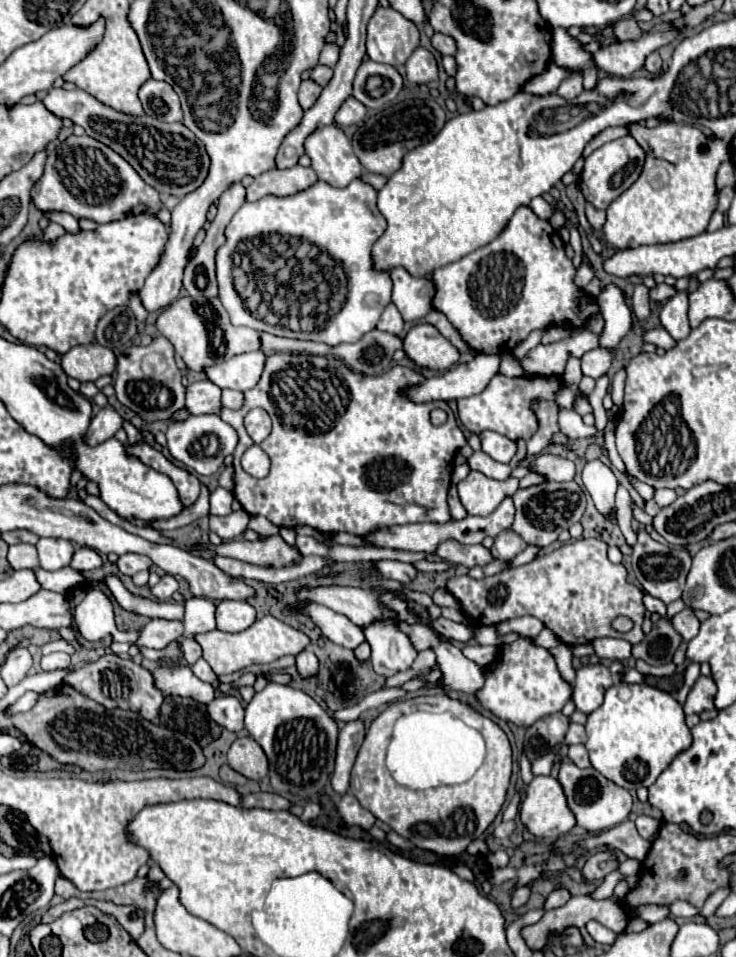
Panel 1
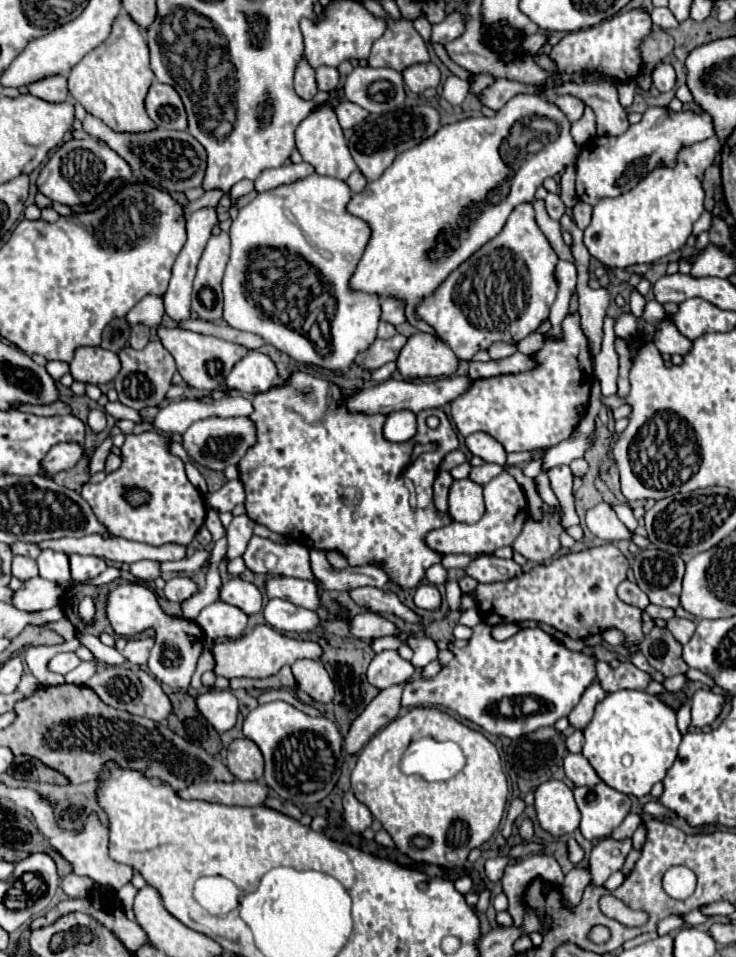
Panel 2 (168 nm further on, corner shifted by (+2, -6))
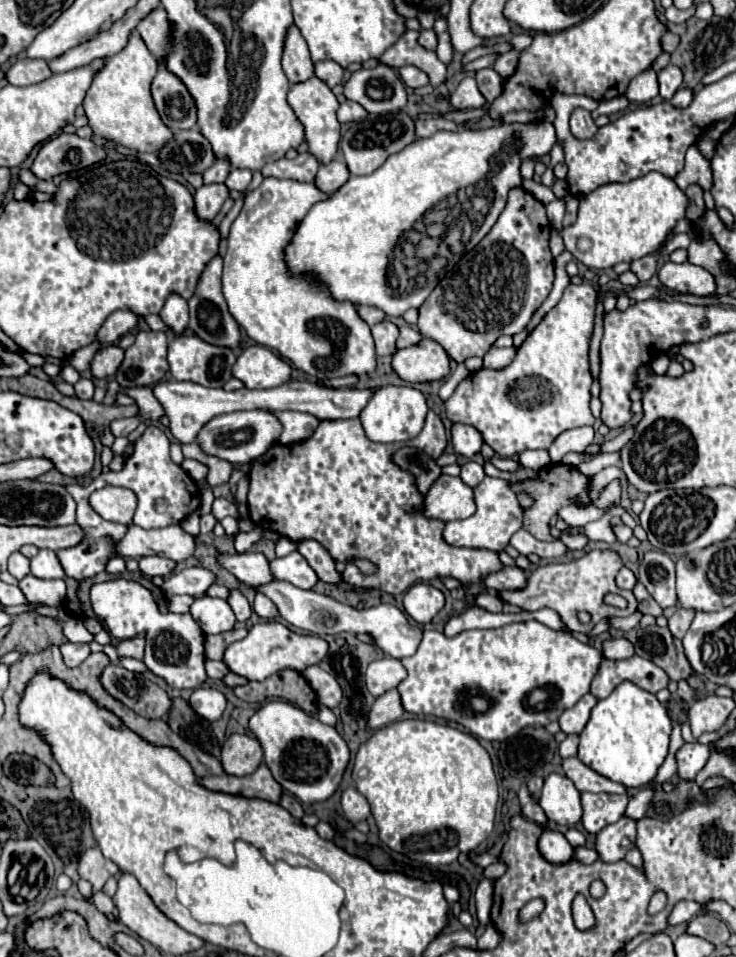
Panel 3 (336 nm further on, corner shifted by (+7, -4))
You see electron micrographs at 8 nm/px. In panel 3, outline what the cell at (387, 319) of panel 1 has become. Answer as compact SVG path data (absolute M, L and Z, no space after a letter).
M384 319L378 325L374 325L372 327L372 337L374 337L374 343L376 343L376 353L380 357L386 357L386 355L394 355L396 353L398 327L392 321Z

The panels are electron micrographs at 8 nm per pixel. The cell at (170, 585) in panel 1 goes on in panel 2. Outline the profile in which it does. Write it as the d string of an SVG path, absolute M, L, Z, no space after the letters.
M175 577L171 581L165 583L165 597L169 601L175 601L175 603L183 603L185 599L189 599L193 593L197 591L197 585L189 579L189 577Z

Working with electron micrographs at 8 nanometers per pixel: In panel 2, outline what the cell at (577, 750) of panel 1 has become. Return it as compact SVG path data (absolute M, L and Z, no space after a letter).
M569 753L565 757L565 775L575 783L575 785L595 785L601 779L597 777L595 769L589 765L589 761L581 753Z

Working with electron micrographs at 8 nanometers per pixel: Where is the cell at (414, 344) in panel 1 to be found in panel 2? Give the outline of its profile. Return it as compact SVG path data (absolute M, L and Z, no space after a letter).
M415 333L399 353L397 369L403 377L449 377L457 371L455 353L441 339L429 333Z

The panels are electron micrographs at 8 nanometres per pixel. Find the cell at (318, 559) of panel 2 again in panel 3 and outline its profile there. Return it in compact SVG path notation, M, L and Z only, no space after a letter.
M290 553L286 557L276 557L270 561L270 573L274 579L284 579L300 589L312 589L318 581L318 575L312 571L308 561L298 553Z

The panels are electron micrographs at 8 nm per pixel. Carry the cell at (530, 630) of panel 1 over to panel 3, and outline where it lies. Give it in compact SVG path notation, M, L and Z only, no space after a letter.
M390 689L382 697L376 699L376 703L374 703L374 707L368 715L370 717L368 727L370 729L380 729L388 723L398 721L402 715L404 715L404 709L400 705L400 693L396 689Z

